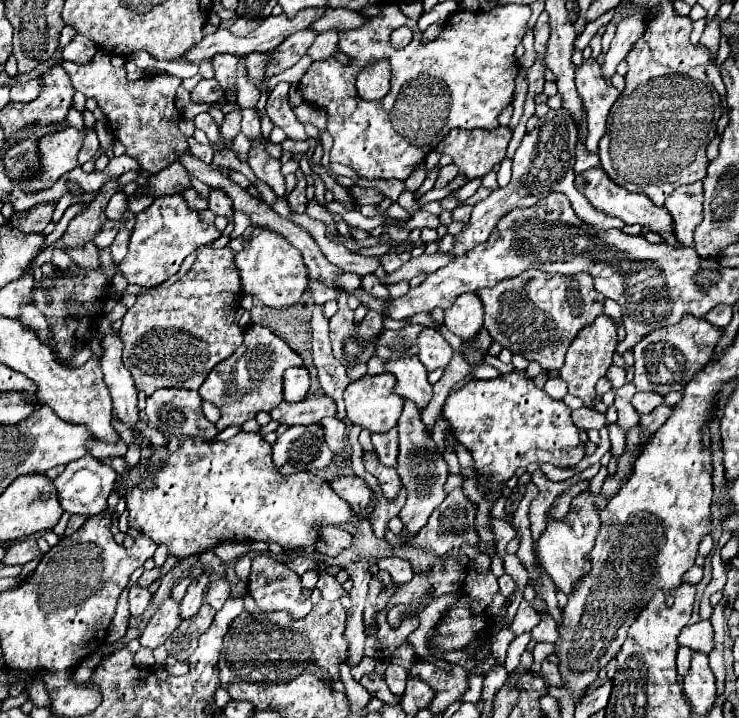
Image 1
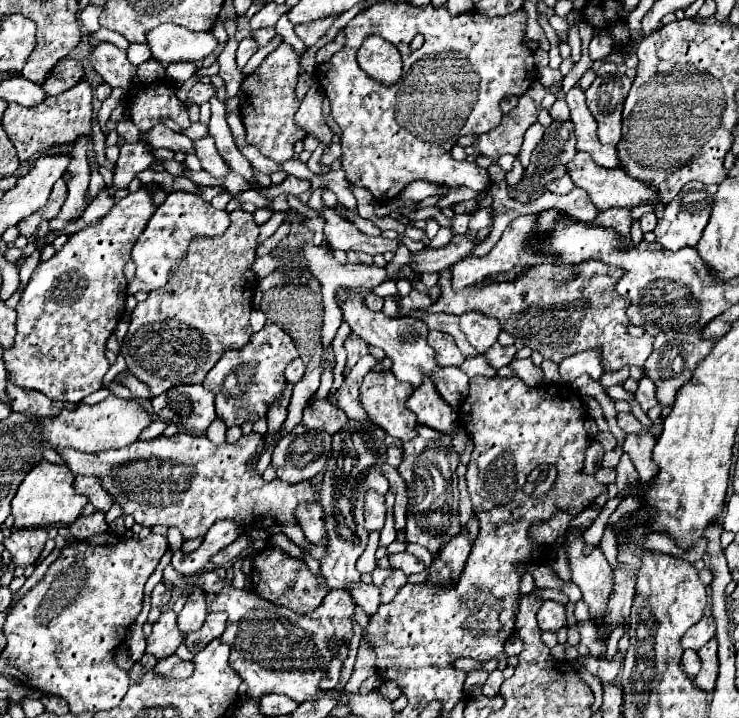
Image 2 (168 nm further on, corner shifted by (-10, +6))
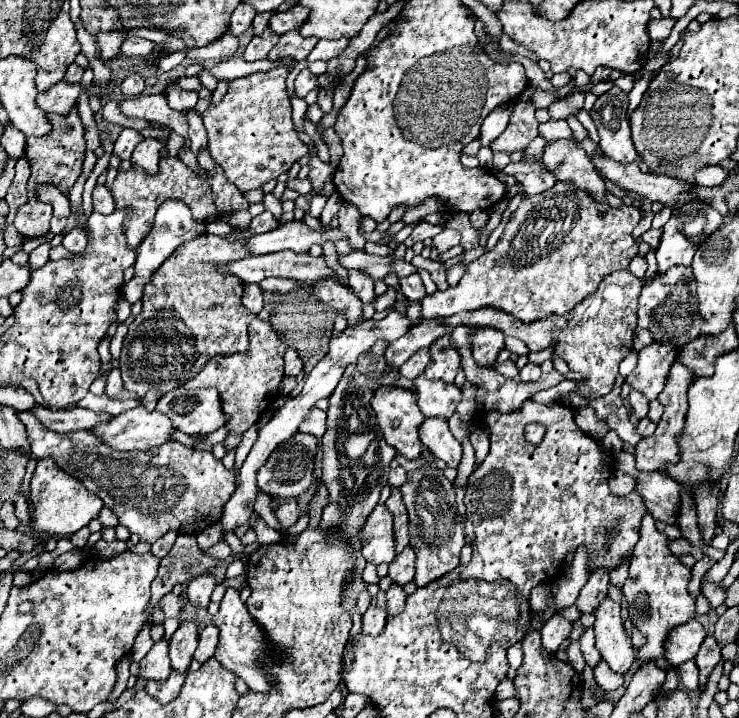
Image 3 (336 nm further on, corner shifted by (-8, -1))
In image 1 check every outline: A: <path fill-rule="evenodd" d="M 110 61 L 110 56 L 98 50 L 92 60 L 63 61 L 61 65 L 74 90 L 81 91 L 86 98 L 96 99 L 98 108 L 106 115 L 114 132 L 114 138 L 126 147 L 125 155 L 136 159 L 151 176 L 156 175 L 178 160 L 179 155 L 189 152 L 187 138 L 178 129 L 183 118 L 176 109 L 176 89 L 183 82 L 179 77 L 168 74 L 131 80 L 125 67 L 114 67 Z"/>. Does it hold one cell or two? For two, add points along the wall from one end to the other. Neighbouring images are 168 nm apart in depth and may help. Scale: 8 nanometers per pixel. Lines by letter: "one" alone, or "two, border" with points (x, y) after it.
A: one

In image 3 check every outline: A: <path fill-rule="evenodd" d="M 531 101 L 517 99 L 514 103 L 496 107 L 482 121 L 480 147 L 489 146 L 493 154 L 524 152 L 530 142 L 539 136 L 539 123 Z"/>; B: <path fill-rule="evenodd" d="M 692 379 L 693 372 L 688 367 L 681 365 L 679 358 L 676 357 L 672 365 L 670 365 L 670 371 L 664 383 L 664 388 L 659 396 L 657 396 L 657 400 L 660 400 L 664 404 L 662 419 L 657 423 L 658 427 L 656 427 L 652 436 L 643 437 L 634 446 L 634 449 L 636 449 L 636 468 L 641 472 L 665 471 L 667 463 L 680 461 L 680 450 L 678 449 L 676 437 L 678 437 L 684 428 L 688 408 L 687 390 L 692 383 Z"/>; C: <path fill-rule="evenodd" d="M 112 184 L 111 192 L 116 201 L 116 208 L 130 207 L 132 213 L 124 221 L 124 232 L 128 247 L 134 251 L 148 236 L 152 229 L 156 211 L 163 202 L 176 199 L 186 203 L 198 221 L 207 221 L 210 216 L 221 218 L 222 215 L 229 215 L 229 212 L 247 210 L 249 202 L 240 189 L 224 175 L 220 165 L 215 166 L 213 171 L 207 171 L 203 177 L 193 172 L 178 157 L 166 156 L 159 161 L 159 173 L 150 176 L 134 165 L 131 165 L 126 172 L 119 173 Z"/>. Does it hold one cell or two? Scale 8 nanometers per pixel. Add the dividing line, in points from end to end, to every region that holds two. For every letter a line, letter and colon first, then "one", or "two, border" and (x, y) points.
A: two, border (513, 103), (506, 127), (489, 144), (490, 146)
B: one
C: one

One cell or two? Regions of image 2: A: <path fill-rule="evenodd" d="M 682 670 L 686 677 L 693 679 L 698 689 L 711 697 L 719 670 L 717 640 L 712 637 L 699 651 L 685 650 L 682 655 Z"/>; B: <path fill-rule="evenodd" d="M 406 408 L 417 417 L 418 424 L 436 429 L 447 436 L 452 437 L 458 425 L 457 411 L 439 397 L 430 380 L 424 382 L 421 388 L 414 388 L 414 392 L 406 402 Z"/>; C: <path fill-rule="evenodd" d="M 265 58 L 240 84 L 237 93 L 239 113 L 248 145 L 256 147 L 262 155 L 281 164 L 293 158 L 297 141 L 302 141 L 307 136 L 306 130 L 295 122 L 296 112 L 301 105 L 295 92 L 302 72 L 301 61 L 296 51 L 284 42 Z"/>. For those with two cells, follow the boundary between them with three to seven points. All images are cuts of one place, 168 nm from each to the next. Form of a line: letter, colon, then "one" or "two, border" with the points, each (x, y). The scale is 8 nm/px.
A: two, border (697, 651), (700, 668), (694, 679)
B: one
C: one

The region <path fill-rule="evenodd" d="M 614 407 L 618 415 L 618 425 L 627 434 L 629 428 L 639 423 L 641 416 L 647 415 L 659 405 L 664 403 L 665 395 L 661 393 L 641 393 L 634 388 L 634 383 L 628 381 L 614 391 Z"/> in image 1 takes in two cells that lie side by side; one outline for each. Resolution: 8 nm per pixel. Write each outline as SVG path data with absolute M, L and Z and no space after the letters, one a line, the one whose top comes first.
M632 381L624 383L624 385L614 391L615 399L613 405L616 407L618 413L618 425L622 427L624 434L627 434L629 428L636 426L641 418L640 413L636 412L636 409L634 409L631 403L634 393L637 393L637 391Z
M637 392L632 396L631 403L634 406L634 409L636 409L636 412L643 416L650 413L656 407L659 407L659 405L662 405L665 400L664 397L665 395L661 395L661 393L657 392Z

